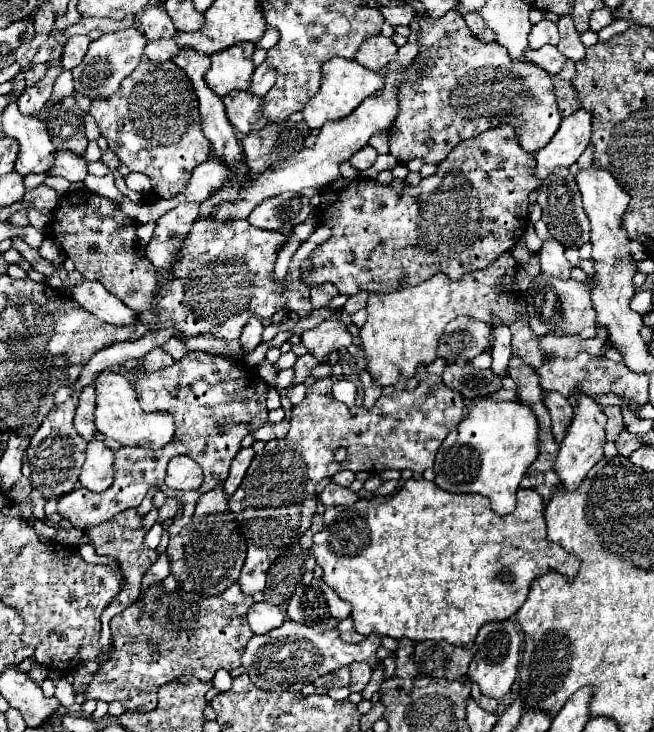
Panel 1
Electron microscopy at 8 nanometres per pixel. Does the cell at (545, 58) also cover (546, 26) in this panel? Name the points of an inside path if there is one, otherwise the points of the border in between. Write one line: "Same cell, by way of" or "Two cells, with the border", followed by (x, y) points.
Two cells, with the border (530, 48), (537, 50), (544, 47), (556, 47)

